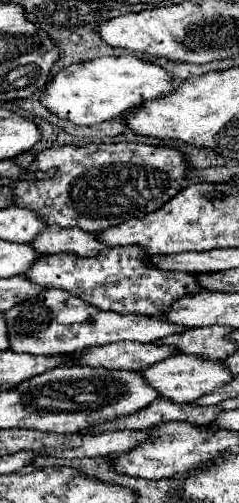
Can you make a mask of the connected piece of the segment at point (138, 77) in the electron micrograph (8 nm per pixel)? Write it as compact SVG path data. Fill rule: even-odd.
M121 55L99 57L89 63L75 63L73 67L57 71L41 91L39 101L61 119L67 119L75 125L95 125L121 117L145 101L151 101L163 93L169 95L173 91L173 79L165 69L133 55Z

